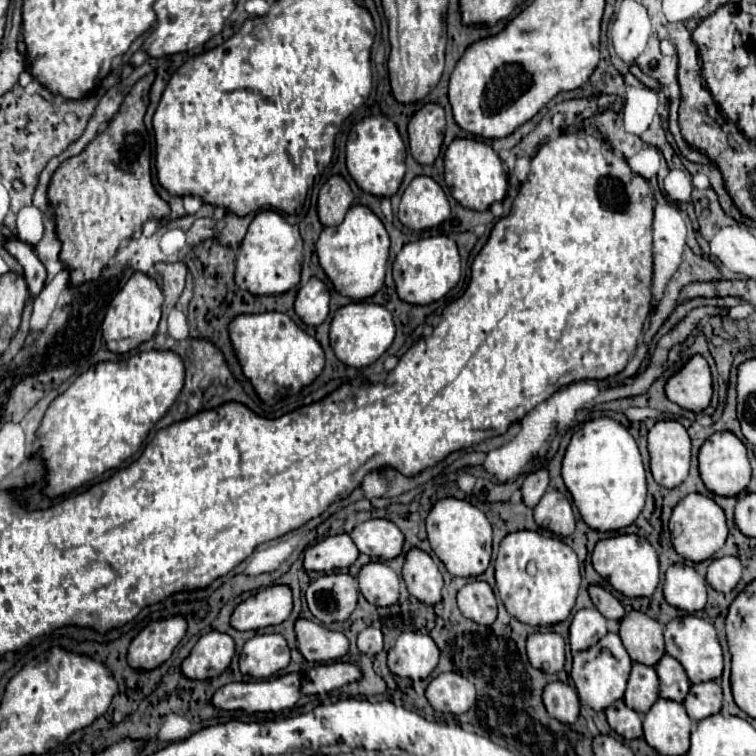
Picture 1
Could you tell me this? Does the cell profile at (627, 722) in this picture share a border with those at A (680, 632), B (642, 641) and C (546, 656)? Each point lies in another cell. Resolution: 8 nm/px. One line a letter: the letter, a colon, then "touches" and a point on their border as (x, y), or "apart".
A: apart
B: apart
C: apart

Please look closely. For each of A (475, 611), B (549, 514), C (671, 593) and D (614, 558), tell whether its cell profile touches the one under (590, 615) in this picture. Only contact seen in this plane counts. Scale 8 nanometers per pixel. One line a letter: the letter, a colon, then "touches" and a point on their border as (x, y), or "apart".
A: apart
B: apart
C: apart
D: apart

